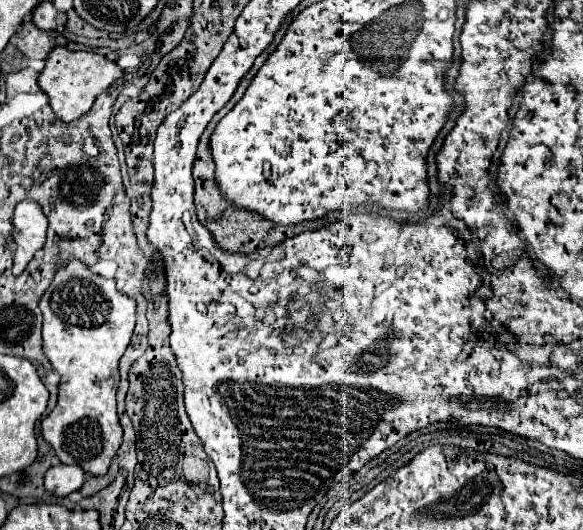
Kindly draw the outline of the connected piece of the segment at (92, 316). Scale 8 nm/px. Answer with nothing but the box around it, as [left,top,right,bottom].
[39,258,135,476]

